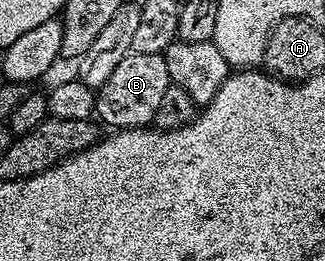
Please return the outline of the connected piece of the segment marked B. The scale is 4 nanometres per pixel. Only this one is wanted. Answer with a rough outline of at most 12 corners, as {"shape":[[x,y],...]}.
{"shape":[[127,53],[96,92],[115,131],[150,126],[171,84],[164,54]]}

